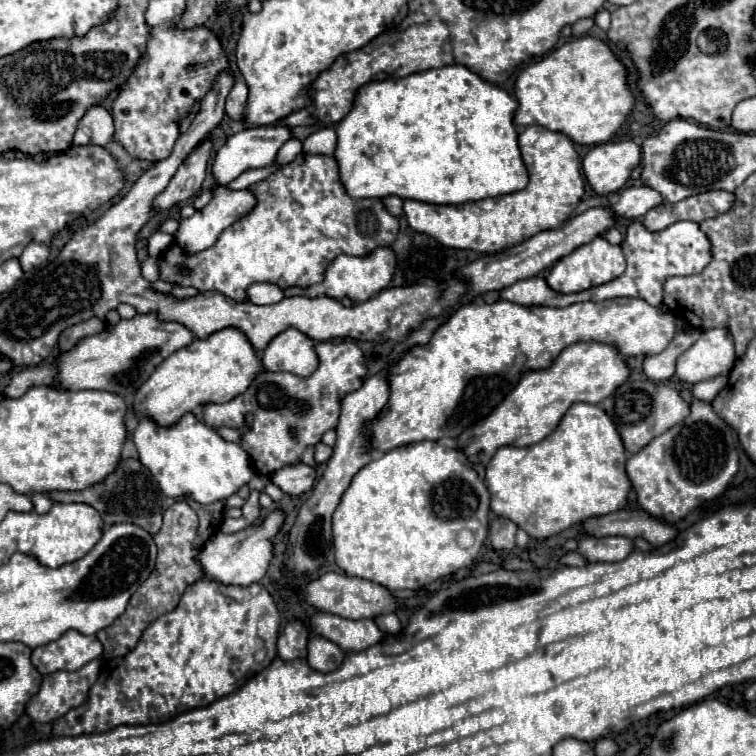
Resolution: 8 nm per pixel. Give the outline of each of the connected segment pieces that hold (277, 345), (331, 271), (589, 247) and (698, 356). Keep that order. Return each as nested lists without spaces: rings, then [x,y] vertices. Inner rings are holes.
[[[296,328],[280,332],[264,350],[262,364],[266,370],[292,372],[296,376],[310,376],[318,368],[318,354],[314,340]]]
[[[376,248],[368,256],[340,254],[330,264],[330,268],[326,270],[326,276],[324,276],[324,280],[320,284],[314,284],[310,288],[298,288],[298,286],[286,288],[284,296],[308,296],[308,298],[330,296],[330,298],[336,298],[336,300],[348,296],[354,302],[366,302],[370,296],[374,296],[376,292],[384,290],[390,284],[394,270],[396,270],[396,254],[394,254],[392,248]]]
[[[596,236],[592,242],[576,248],[574,252],[570,252],[568,256],[560,258],[546,282],[552,290],[556,292],[562,292],[562,294],[572,294],[572,292],[582,292],[582,290],[588,290],[592,286],[600,286],[600,284],[606,284],[614,278],[618,278],[622,272],[626,270],[626,262],[624,262],[624,254],[620,250],[620,246],[612,246],[604,236]]]
[[[710,328],[678,358],[676,376],[684,382],[696,384],[716,376],[726,376],[734,362],[734,340],[728,328]]]

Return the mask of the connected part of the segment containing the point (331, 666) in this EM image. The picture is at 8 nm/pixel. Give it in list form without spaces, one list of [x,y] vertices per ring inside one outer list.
[[[310,636],[308,664],[318,672],[334,672],[344,660],[344,652],[322,636]]]

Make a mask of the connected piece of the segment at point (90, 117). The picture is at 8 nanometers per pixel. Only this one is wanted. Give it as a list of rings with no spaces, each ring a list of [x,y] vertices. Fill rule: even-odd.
[[[92,106],[78,122],[74,144],[106,146],[112,140],[112,136],[114,136],[114,124],[112,124],[110,112],[104,110],[102,106]]]

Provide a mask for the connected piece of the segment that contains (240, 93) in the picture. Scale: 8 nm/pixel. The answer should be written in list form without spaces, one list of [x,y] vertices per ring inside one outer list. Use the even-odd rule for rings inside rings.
[[[238,80],[228,98],[226,98],[226,114],[230,114],[232,120],[240,122],[244,120],[244,110],[246,110],[246,104],[248,104],[248,88],[246,88],[246,82],[244,80]]]

